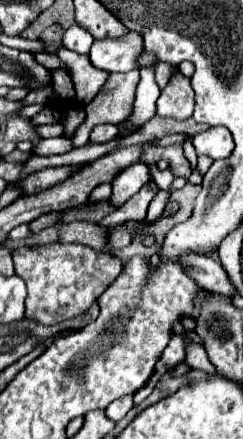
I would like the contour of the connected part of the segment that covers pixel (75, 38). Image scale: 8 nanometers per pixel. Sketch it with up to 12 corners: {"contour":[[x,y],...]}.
{"contour":[[74,25],[64,33],[62,47],[88,55],[92,41]]}

